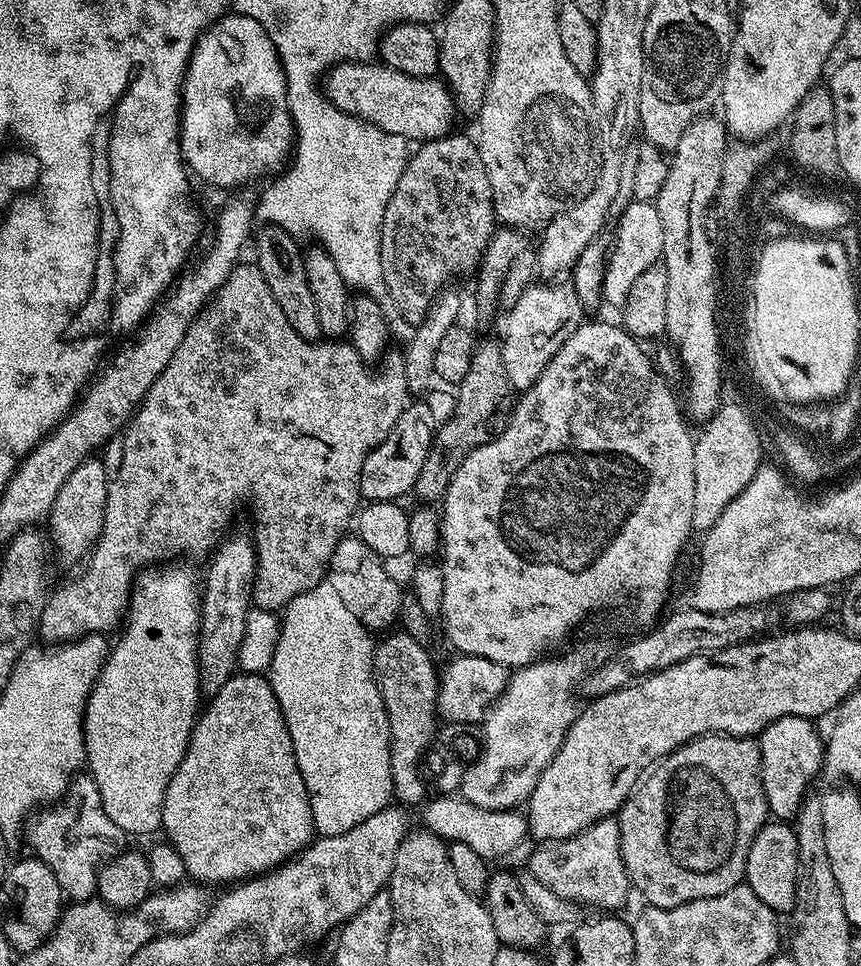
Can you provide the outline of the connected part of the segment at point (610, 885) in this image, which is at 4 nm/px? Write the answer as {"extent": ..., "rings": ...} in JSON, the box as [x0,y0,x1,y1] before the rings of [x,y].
{"extent":[527,815,630,910],"rings":[[[615,815],[589,824],[570,840],[543,841],[533,850],[527,871],[538,878],[542,886],[577,906],[589,904],[592,908],[604,908],[600,910],[616,910],[630,893],[628,875],[620,857],[620,831]]]}

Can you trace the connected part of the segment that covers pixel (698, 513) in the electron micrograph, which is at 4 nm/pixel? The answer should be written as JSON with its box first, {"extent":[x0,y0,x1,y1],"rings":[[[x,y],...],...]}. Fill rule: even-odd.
{"extent":[692,404,762,533],"rings":[[[723,404],[706,424],[695,433],[696,445],[694,446],[694,518],[692,527],[697,533],[709,532],[722,518],[722,510],[750,486],[750,478],[762,467],[762,451],[759,438],[759,430],[756,429],[756,421],[753,413],[738,404]]]}

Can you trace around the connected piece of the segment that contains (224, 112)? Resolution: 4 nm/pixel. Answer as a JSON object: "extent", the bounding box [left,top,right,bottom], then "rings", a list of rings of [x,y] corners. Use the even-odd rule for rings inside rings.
{"extent":[180,14,294,188],"rings":[[[225,14],[215,20],[212,27],[207,28],[196,39],[196,46],[192,49],[192,56],[188,60],[188,69],[184,75],[184,87],[180,98],[182,109],[180,113],[180,152],[184,155],[184,162],[189,173],[193,177],[201,176],[206,183],[213,184],[216,188],[236,188],[239,184],[246,183],[247,180],[256,180],[259,176],[266,175],[267,172],[279,173],[285,167],[294,148],[292,115],[288,109],[288,99],[286,98],[289,83],[289,77],[285,76],[284,68],[280,65],[274,42],[270,42],[266,30],[262,30],[262,26],[254,18],[239,14]]]}

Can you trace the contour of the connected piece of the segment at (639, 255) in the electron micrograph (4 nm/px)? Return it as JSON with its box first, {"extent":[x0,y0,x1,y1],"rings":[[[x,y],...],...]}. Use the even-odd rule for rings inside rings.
{"extent":[603,200,662,307],"rings":[[[633,200],[617,218],[613,231],[612,251],[609,252],[607,270],[603,276],[603,301],[623,307],[626,294],[630,292],[635,278],[659,263],[662,258],[662,222],[655,203],[646,200]]]}

